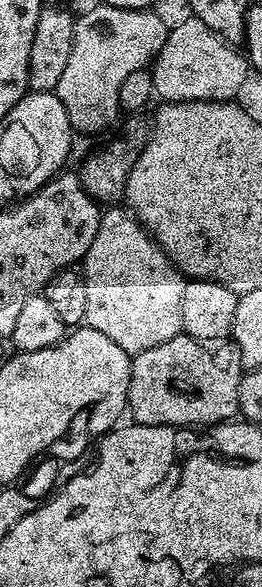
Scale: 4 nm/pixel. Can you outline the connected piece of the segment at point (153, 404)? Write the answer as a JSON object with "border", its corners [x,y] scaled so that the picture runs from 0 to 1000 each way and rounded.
{"border":[[[695,567],[653,574],[653,581],[622,581],[622,588],[592,588],[592,595],[561,595],[504,606],[504,615],[485,700],[496,709],[508,705],[504,712],[519,719],[611,727],[779,731],[813,726],[817,721],[878,719],[908,705],[912,656],[927,627],[901,584],[763,584],[752,578]]]}

